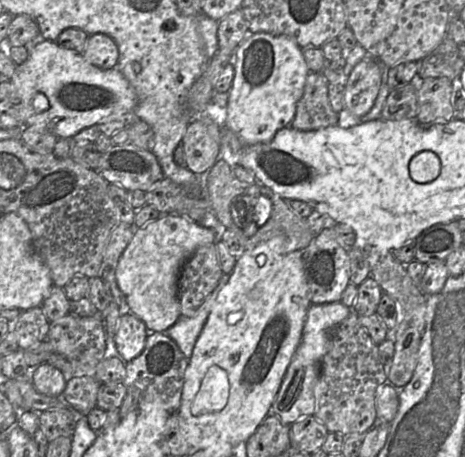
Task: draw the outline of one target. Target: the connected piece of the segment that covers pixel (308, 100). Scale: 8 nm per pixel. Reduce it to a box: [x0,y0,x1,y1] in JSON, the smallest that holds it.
[291,72,339,131]

